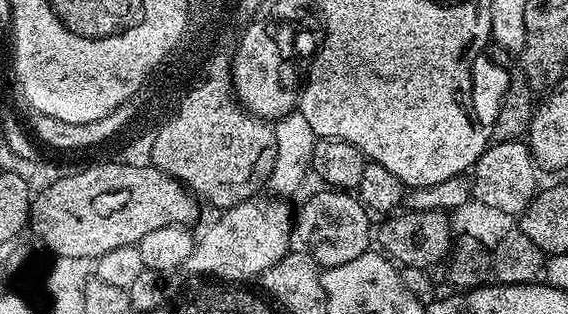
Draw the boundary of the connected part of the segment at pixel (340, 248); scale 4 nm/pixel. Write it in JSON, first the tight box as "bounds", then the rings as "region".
{"bounds":[293,190,373,269],"region":[[[319,190],[323,191],[309,196],[293,219],[298,242],[300,239],[304,243],[300,244],[307,254],[323,269],[345,265],[345,261],[357,261],[357,257],[368,254],[370,247],[367,246],[373,243],[373,223],[371,227],[372,216],[367,208],[350,191]]]}

